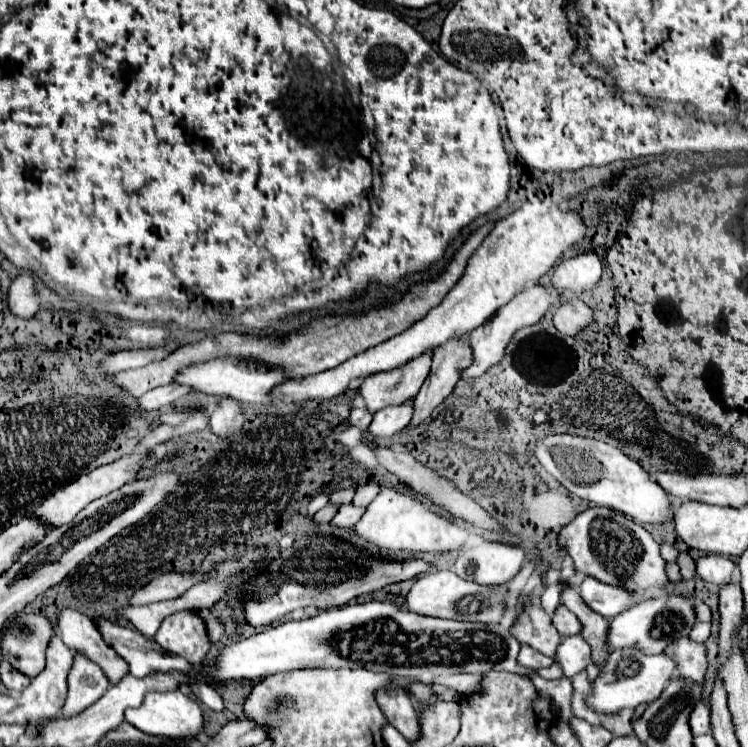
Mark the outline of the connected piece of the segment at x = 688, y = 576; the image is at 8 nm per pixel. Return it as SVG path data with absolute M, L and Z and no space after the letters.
M681 552L681 554L679 554L677 564L679 564L681 574L683 574L685 580L693 580L693 578L697 576L697 572L695 572L695 560L693 560L687 552Z

